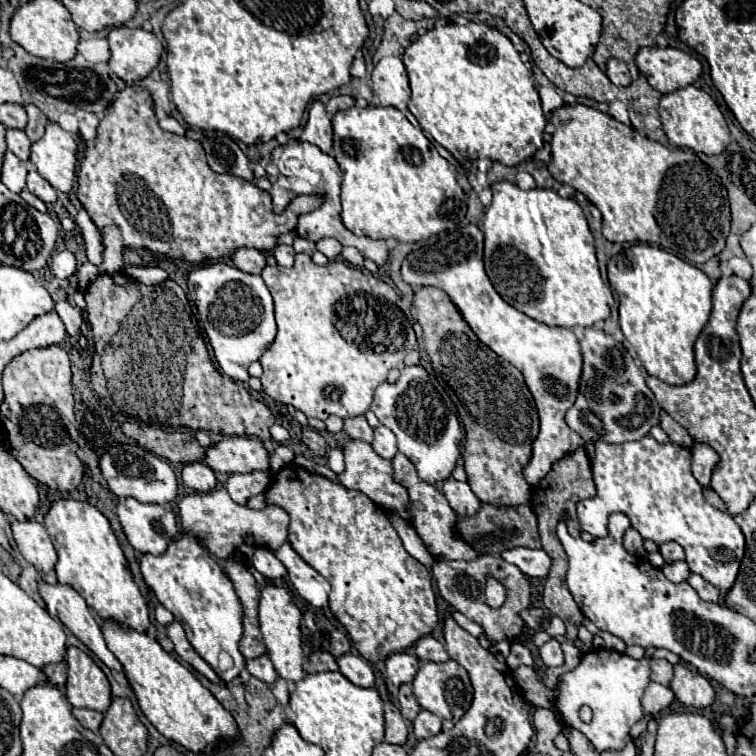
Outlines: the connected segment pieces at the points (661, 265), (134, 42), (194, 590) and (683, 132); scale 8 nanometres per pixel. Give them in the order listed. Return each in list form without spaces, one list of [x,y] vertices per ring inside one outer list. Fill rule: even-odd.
[[[630,244],[610,258],[610,286],[616,294],[619,326],[650,376],[668,384],[688,384],[696,376],[694,342],[712,310],[710,278],[678,256],[648,244]]]
[[[112,28],[108,42],[112,54],[108,66],[128,86],[146,78],[160,62],[160,54],[164,50],[162,42],[152,32],[142,28]]]
[[[178,534],[162,556],[144,554],[140,558],[140,570],[160,604],[182,622],[192,648],[226,684],[236,678],[246,664],[238,650],[238,640],[242,636],[242,606],[232,582],[226,578],[220,564],[202,546],[202,542],[192,534]],[[220,652],[232,656],[232,668],[220,668]]]
[[[686,86],[676,92],[664,94],[658,106],[658,114],[662,120],[662,130],[666,132],[672,146],[690,148],[704,154],[720,154],[730,144],[730,130],[720,108],[704,90],[696,86]]]

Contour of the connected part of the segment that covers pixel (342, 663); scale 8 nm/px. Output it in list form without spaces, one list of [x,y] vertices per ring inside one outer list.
[[[342,654],[336,662],[338,662],[340,672],[342,672],[352,684],[358,684],[358,686],[364,686],[364,688],[374,686],[374,672],[372,672],[370,664],[368,664],[362,656]]]

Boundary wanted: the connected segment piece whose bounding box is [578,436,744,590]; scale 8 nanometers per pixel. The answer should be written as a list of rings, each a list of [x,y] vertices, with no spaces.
[[[642,436],[640,440],[624,444],[604,444],[602,440],[594,440],[592,472],[598,492],[594,498],[578,502],[578,518],[584,532],[592,534],[594,538],[600,538],[608,536],[608,516],[612,512],[624,512],[632,528],[638,530],[644,540],[652,540],[656,546],[662,546],[664,542],[670,540],[678,542],[684,548],[686,564],[694,574],[700,574],[706,582],[710,582],[718,590],[730,590],[736,580],[740,560],[744,556],[744,534],[728,512],[716,510],[704,500],[702,486],[690,472],[690,462],[692,462],[690,448],[672,442],[658,444],[656,440],[652,440],[652,436]]]

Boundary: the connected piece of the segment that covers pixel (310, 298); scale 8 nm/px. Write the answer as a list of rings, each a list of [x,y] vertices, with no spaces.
[[[296,254],[292,268],[266,266],[262,280],[274,298],[278,324],[274,342],[260,358],[264,392],[276,402],[294,406],[308,418],[326,420],[330,414],[340,418],[364,416],[372,404],[374,390],[386,382],[388,372],[398,368],[406,354],[416,348],[412,322],[400,310],[402,300],[396,290],[368,270],[354,268],[344,260],[332,260],[326,266],[318,266],[308,254]]]

